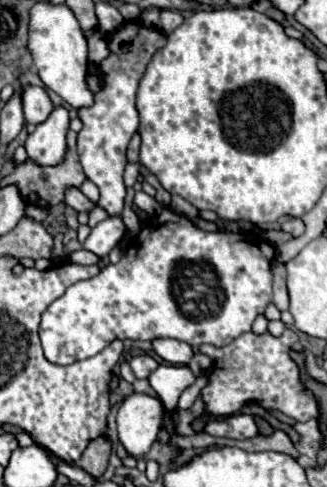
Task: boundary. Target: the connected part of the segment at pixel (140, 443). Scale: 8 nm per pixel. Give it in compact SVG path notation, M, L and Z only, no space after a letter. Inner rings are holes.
M131 394L117 412L119 442L133 458L145 456L155 442L161 426L163 404L147 394Z

